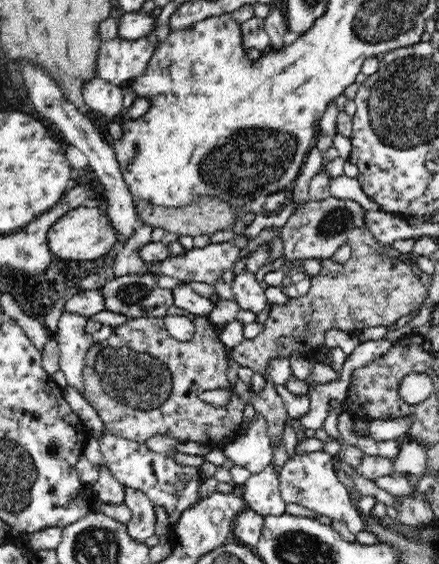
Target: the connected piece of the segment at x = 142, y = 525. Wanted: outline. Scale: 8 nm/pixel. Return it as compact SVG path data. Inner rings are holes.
M124 486L125 502L130 507L131 519L126 523L128 534L144 543L155 533L155 508L143 492Z

